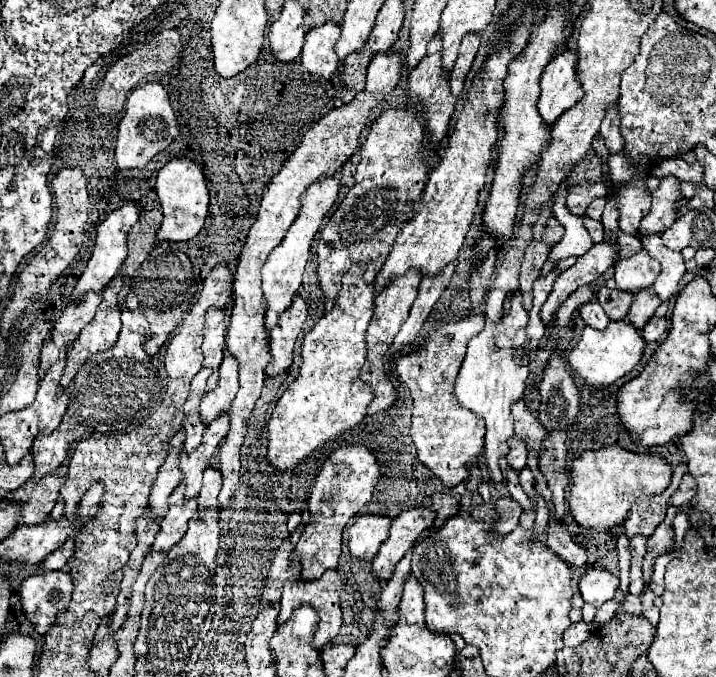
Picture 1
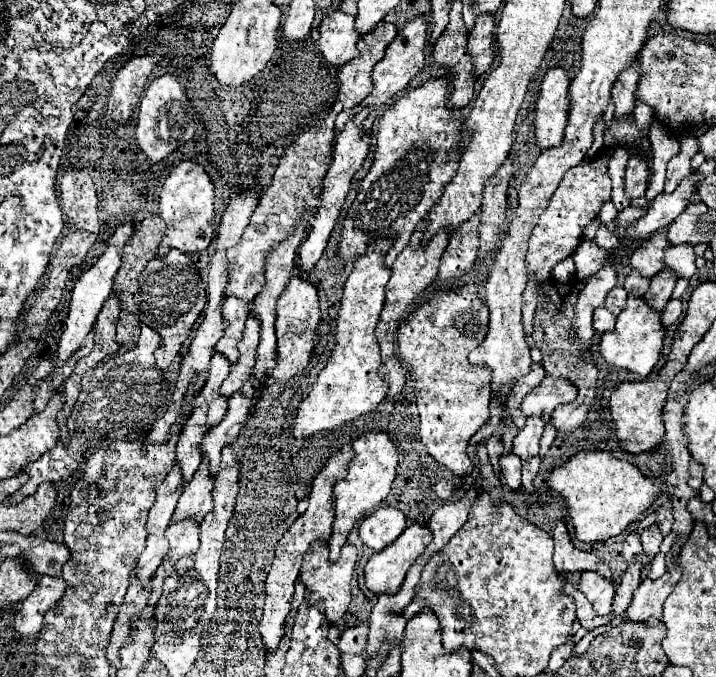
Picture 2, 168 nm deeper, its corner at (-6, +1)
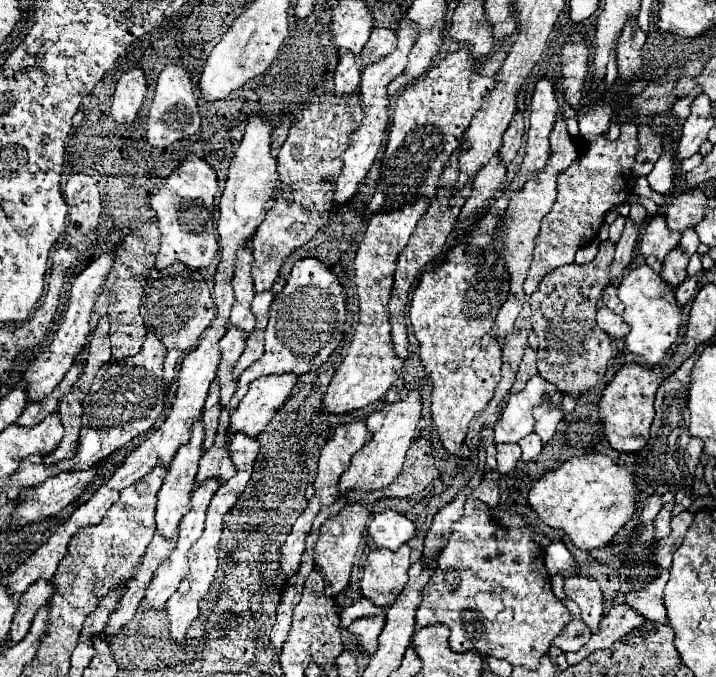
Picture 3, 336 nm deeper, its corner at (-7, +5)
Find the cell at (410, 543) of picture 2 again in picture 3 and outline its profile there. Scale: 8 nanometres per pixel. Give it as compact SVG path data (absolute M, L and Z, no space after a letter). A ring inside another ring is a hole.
M402 544L396 552L376 548L368 554L360 588L378 606L390 606L408 582L410 546Z

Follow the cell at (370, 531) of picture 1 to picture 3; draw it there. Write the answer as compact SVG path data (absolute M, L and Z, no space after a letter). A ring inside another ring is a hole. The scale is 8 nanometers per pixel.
M394 510L374 514L368 524L368 534L372 542L388 550L398 550L404 542L408 542L414 536L414 532L416 528L412 520Z

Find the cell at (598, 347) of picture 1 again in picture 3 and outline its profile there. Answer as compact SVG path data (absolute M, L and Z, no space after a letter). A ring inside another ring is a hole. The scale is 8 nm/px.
M642 264L642 266L630 270L622 278L622 284L618 286L618 298L626 306L624 314L622 314L624 322L632 324L630 334L624 336L626 348L632 354L642 356L650 366L656 366L658 362L662 362L668 348L678 338L678 328L682 324L680 308L676 306L676 298L674 298L674 290L670 286L666 286L666 282L658 274L654 274L650 266Z

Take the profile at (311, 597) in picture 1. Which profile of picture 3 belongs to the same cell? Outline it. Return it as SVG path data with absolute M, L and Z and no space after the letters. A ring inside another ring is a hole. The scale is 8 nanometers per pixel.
M346 504L338 512L338 516L326 520L320 528L320 536L318 536L316 546L314 546L314 568L322 572L324 582L328 584L326 590L324 590L328 598L340 596L348 586L350 572L352 572L352 566L354 566L354 556L356 556L358 544L362 542L362 532L366 528L368 516L370 516L368 508L364 508L360 504Z

